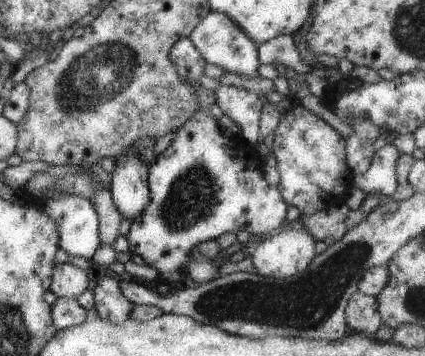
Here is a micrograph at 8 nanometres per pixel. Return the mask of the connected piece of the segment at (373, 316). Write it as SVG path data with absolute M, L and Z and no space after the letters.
M358 290L350 298L345 315L350 332L355 330L357 333L375 334L382 324L376 297Z

